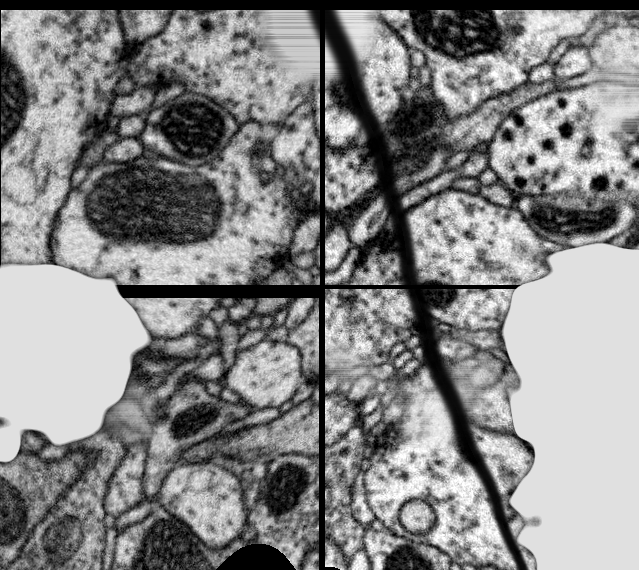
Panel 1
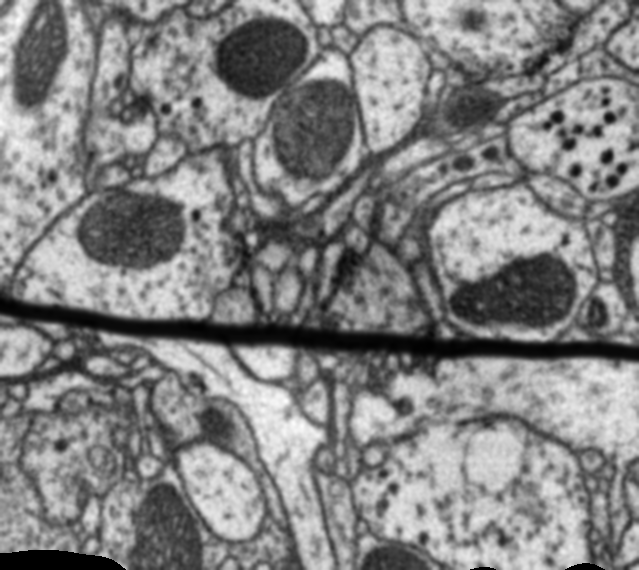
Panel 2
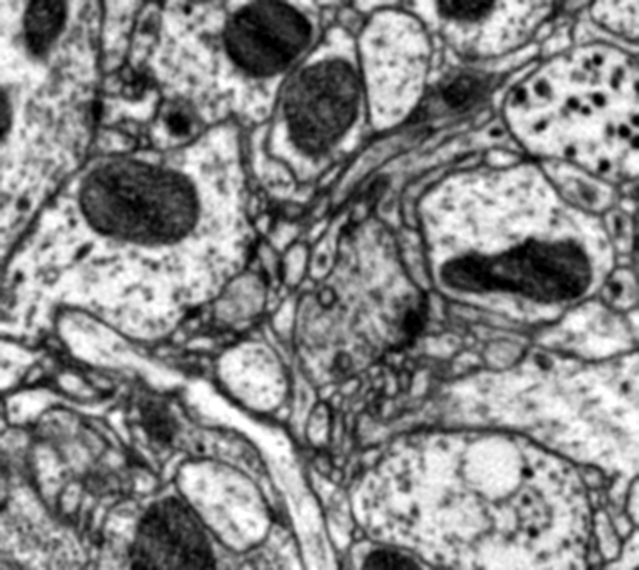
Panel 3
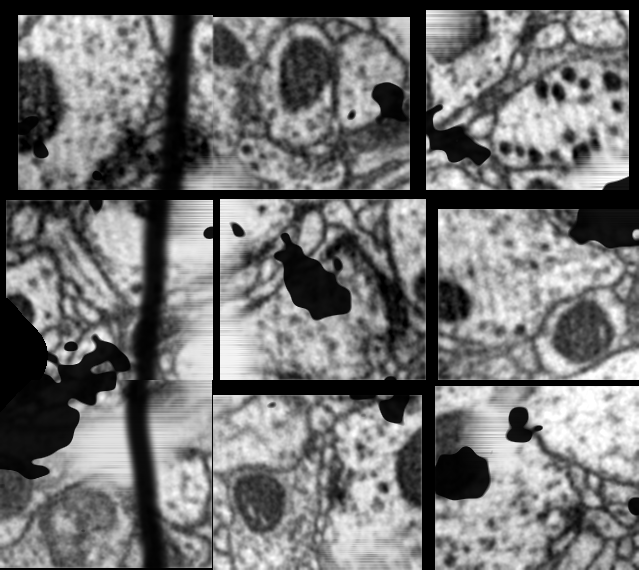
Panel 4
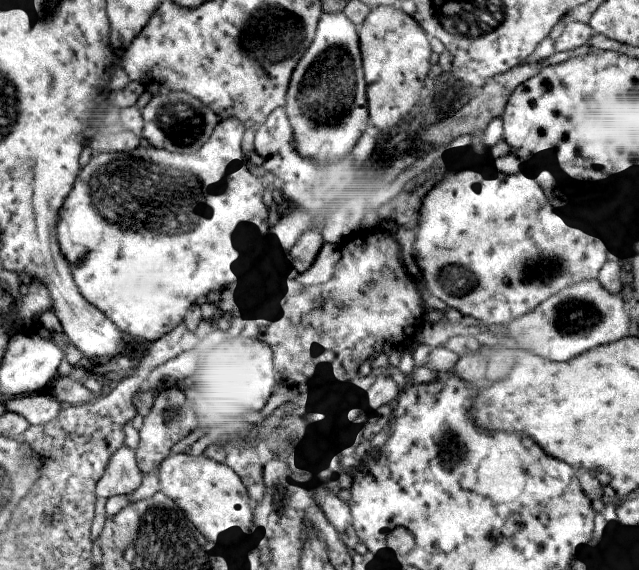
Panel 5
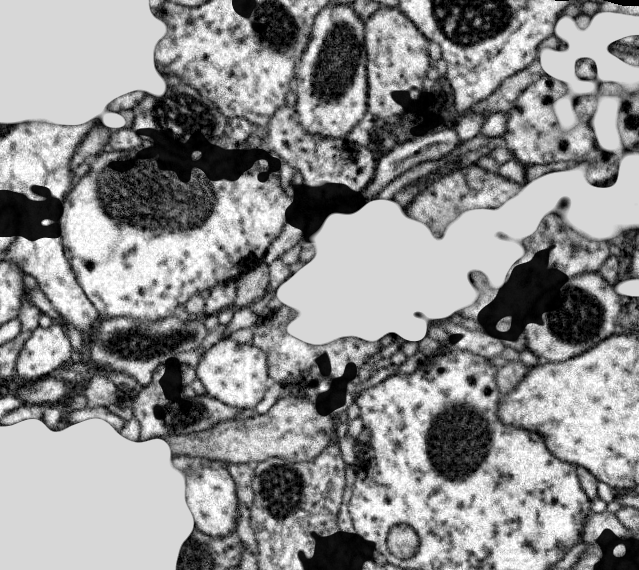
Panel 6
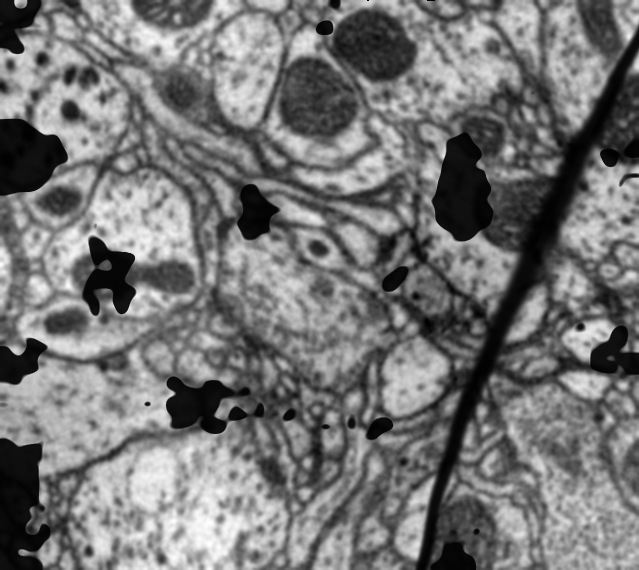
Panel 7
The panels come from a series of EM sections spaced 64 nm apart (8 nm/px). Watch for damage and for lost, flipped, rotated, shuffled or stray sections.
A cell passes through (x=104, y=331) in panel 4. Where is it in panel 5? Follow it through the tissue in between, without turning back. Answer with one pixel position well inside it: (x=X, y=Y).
(x=30, y=364)

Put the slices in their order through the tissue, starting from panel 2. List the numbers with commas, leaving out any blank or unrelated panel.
2, 3, 7, 5, 1, 6, 4

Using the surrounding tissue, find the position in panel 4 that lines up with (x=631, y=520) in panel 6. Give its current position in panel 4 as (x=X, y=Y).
(x=624, y=515)

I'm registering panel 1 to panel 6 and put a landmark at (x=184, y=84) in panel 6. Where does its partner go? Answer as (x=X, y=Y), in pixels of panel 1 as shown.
(x=198, y=89)

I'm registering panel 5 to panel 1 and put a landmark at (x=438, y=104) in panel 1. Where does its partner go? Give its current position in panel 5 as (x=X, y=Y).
(x=455, y=88)

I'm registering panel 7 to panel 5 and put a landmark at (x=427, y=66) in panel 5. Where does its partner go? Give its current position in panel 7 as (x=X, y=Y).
(x=212, y=68)

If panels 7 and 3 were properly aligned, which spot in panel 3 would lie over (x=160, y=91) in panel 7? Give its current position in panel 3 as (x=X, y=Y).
(x=474, y=95)

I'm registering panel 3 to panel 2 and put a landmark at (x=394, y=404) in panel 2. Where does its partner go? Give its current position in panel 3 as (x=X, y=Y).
(x=384, y=417)

